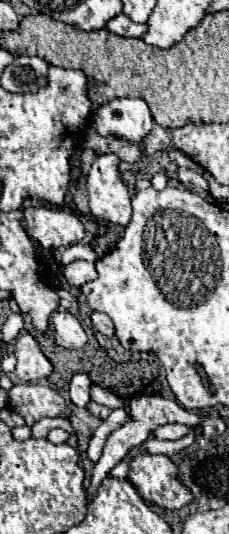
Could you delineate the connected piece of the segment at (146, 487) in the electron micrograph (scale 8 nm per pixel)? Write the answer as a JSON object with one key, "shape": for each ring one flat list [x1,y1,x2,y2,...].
{"shape":[[139,455,131,463,129,481,139,495,163,509,181,509,193,497,175,479,175,463,163,455]]}

